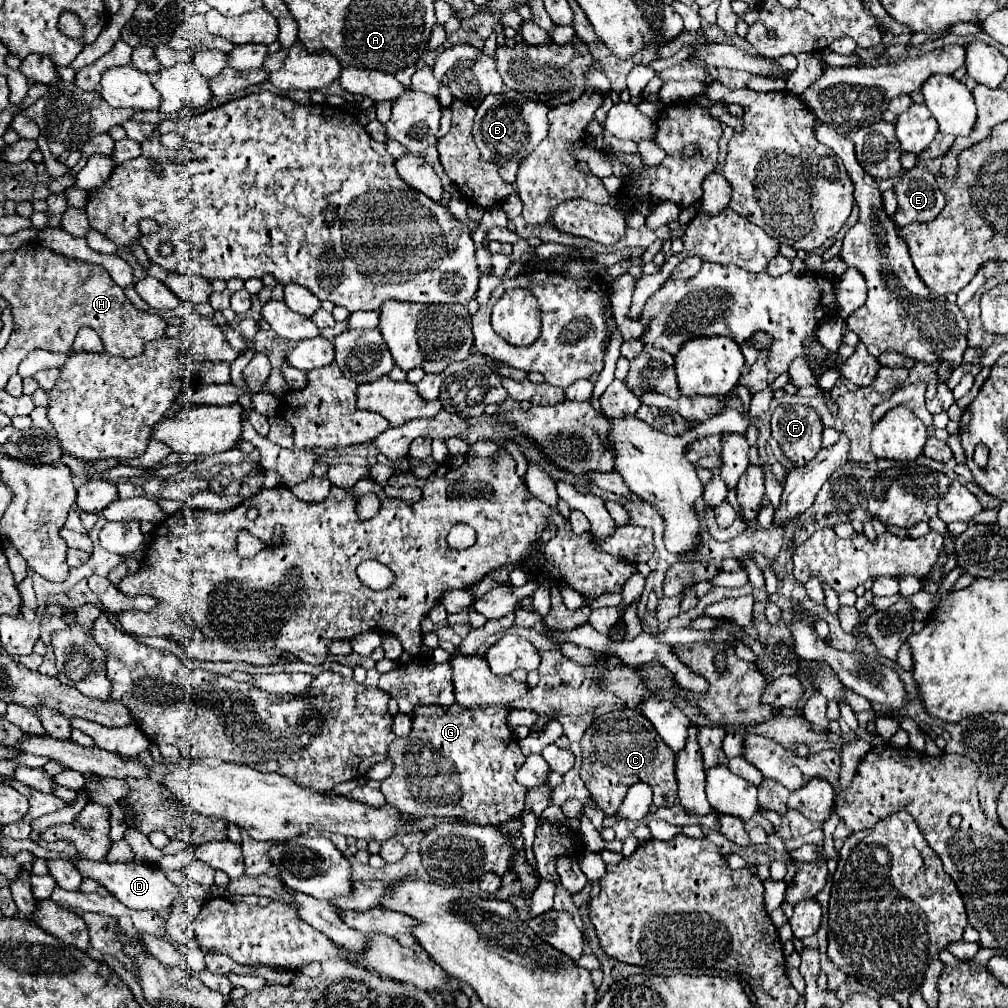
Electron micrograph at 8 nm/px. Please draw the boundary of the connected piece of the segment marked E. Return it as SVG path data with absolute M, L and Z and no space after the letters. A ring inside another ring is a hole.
M916 164L912 170L904 172L894 190L898 196L894 222L900 228L914 222L930 222L944 208L944 196L936 184L936 178L924 164Z

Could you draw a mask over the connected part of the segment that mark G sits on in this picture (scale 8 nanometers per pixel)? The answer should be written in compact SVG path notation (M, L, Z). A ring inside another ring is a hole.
M455 702L449 708L439 705L424 705L424 716L414 714L412 730L408 736L396 738L388 748L388 758L394 762L394 770L382 780L382 794L402 814L410 816L456 816L474 824L500 826L524 808L526 788L516 782L516 772L526 760L518 746L514 730L508 726L506 706L486 705L464 708Z

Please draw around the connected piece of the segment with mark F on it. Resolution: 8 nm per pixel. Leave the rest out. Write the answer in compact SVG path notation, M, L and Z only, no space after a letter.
M780 404L772 414L772 438L796 466L802 466L818 454L822 430L822 418L810 406Z

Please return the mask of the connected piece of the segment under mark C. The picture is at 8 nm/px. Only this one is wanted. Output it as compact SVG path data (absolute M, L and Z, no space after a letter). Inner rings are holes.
M618 708L592 722L592 726L582 736L582 770L580 778L586 782L596 804L614 816L628 792L636 782L644 782L654 792L656 806L672 806L678 798L678 782L674 776L674 752L658 740L658 732L650 720L642 718L636 708Z

